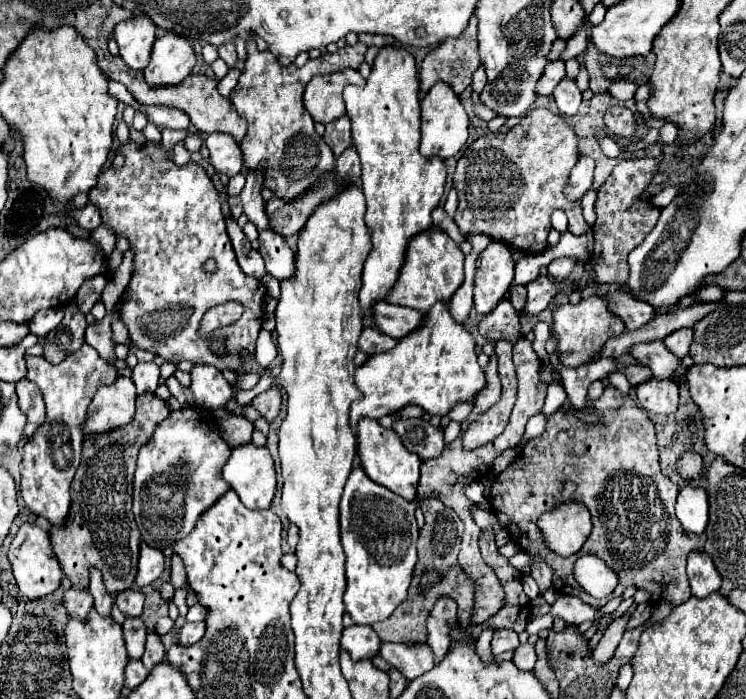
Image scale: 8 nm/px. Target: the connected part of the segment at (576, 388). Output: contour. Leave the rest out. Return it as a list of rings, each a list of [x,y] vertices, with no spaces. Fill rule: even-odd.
[[[606,357],[606,359],[588,361],[584,365],[580,365],[578,369],[574,369],[574,367],[558,367],[560,377],[562,377],[562,385],[564,385],[566,393],[568,393],[568,399],[570,399],[574,409],[586,407],[586,403],[584,403],[586,401],[586,389],[588,389],[588,385],[592,381],[604,379],[602,369],[604,369],[604,377],[606,377],[610,371],[618,369],[618,361]],[[600,361],[604,361],[604,363],[600,363]]]

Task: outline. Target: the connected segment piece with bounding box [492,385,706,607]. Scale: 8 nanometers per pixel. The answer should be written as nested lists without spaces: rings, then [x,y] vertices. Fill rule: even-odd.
[[[606,387],[602,397],[594,401],[594,411],[598,421],[588,423],[578,417],[548,417],[546,433],[526,445],[526,449],[518,455],[518,461],[514,461],[512,467],[508,467],[502,475],[496,477],[492,485],[492,509],[496,517],[500,519],[502,527],[510,531],[512,539],[520,543],[522,549],[530,549],[532,553],[538,553],[538,545],[546,545],[538,531],[538,519],[548,513],[552,507],[564,505],[568,501],[576,501],[586,505],[586,509],[592,515],[592,533],[582,545],[582,549],[572,557],[560,557],[558,553],[546,549],[544,555],[548,565],[554,569],[554,579],[562,583],[554,583],[558,593],[580,597],[584,603],[592,607],[606,605],[612,597],[622,595],[626,587],[638,587],[652,591],[652,603],[660,603],[662,599],[670,599],[674,605],[680,605],[690,599],[690,585],[686,577],[686,557],[690,551],[702,551],[706,535],[694,535],[690,531],[684,531],[680,525],[674,505],[676,505],[676,485],[666,479],[658,467],[658,445],[656,445],[656,431],[654,423],[646,415],[642,407],[638,407],[628,395],[622,395],[614,387]],[[582,555],[596,555],[600,559],[606,559],[606,563],[618,571],[620,585],[614,589],[612,595],[604,599],[596,599],[588,595],[580,583],[574,579],[574,563]]]

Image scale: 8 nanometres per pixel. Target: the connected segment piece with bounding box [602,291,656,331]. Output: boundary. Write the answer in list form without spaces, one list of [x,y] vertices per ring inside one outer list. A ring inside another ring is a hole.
[[[612,291],[602,297],[606,297],[610,301],[610,311],[616,311],[616,315],[622,317],[628,331],[636,331],[636,329],[644,327],[650,319],[656,317],[656,311],[652,305],[648,305],[644,301],[636,301],[634,297],[626,295],[626,293]]]

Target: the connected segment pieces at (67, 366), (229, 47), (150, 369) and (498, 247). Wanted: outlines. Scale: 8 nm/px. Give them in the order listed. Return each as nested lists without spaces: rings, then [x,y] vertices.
[[[86,343],[76,353],[68,355],[64,363],[58,365],[50,365],[43,356],[26,355],[25,361],[26,378],[36,383],[42,391],[46,403],[46,421],[24,445],[20,481],[22,499],[32,513],[46,517],[52,525],[62,525],[70,507],[70,483],[80,463],[80,447],[84,439],[82,427],[88,417],[88,405],[96,395],[98,387],[116,381],[118,371],[116,367],[108,365],[94,347]]]
[[[232,41],[218,45],[218,53],[220,53],[220,59],[224,59],[230,69],[236,65],[238,57],[236,57],[236,49],[234,49],[234,43]]]
[[[154,361],[152,363],[138,363],[132,369],[132,381],[138,389],[138,395],[154,393],[158,387],[158,379],[160,379],[160,369]]]
[[[494,243],[478,255],[474,307],[480,315],[490,313],[496,303],[508,293],[514,279],[514,257],[506,243]]]

